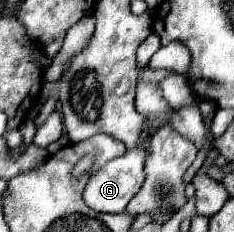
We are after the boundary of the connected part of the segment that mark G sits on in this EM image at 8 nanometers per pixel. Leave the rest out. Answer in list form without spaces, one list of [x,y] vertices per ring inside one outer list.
[[[140,143],[134,149],[128,149],[126,155],[118,157],[116,161],[106,163],[102,169],[98,169],[94,175],[90,175],[86,189],[82,193],[84,203],[98,213],[122,213],[126,209],[126,205],[130,203],[130,199],[140,191],[140,187],[146,179],[146,173],[144,173],[146,155],[148,155],[148,151]]]

